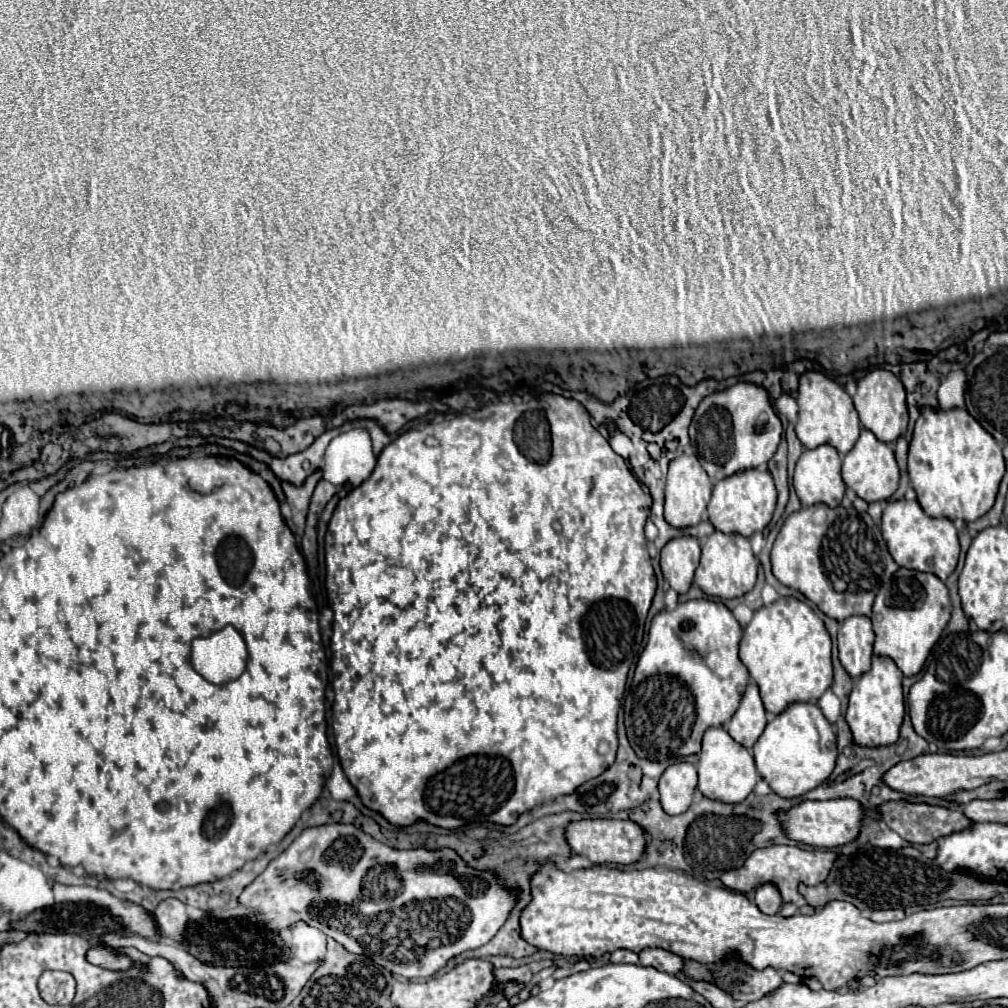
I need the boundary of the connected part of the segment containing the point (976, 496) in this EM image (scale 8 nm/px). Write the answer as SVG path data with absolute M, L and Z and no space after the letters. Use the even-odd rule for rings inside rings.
M921 407L907 455L909 479L917 501L931 517L975 521L993 503L1005 473L1001 445L965 409Z

